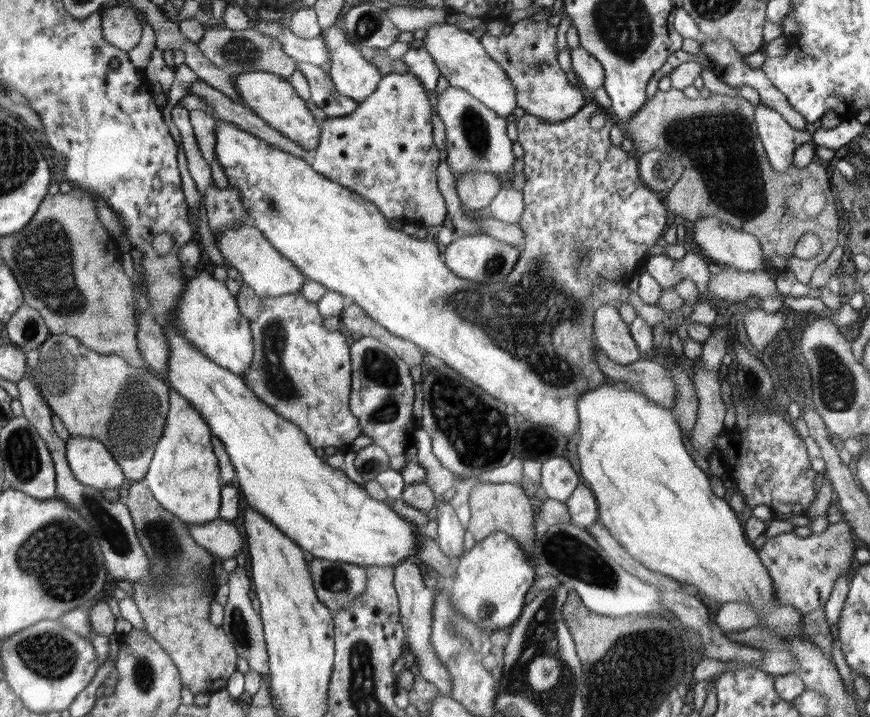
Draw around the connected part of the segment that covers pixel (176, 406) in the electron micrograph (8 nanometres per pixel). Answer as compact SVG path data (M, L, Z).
M169 387L170 402L162 437L157 443L143 481L168 512L187 524L208 524L219 517L221 486L219 464L213 452L208 424L192 408L192 402Z

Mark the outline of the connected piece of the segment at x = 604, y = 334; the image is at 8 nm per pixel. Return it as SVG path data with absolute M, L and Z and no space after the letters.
M600 304L594 314L593 334L597 348L604 352L610 360L620 365L633 364L640 358L636 344L630 335L628 325L620 317L619 311L613 304Z

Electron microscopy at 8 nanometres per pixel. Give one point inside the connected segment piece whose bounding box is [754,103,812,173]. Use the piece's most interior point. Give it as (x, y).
(779, 139)

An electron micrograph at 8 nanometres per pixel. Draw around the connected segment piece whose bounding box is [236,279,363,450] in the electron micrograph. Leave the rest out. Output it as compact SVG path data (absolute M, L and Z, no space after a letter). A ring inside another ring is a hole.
M240 279L240 291L236 295L239 312L250 321L253 337L254 358L251 368L242 375L243 380L260 400L272 407L281 417L292 420L306 434L309 444L317 449L329 446L337 450L347 449L352 442L363 435L360 421L350 411L351 394L351 352L346 343L347 334L327 330L318 305L309 302L301 292L275 297L260 297Z

